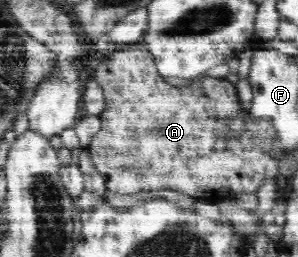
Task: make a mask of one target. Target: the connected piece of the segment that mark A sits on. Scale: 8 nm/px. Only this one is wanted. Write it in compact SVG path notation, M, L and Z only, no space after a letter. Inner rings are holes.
M143 43L130 49L118 48L102 57L96 67L95 79L102 88L105 106L99 115L102 128L94 135L87 150L98 173L105 177L108 192L132 195L140 191L173 189L184 195L202 197L210 203L220 203L236 193L256 193L264 181L276 178L279 163L261 153L260 149L255 149L249 139L250 135L274 137L272 122L263 119L262 126L252 126L249 114L242 114L236 86L226 78L202 76L195 80L195 85L174 87L158 73L154 58ZM236 117L243 117L244 123L249 125L246 134L245 127L242 127L242 133L234 137L230 125ZM221 136L228 143L223 151L218 152L214 145Z

